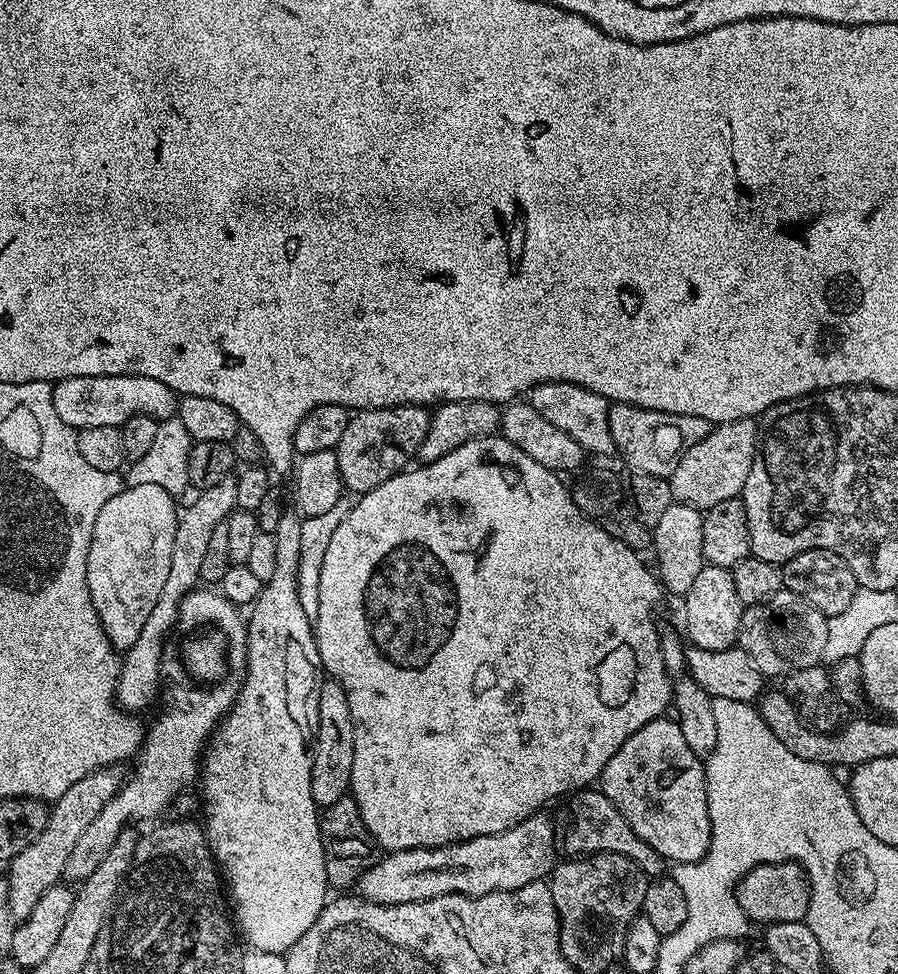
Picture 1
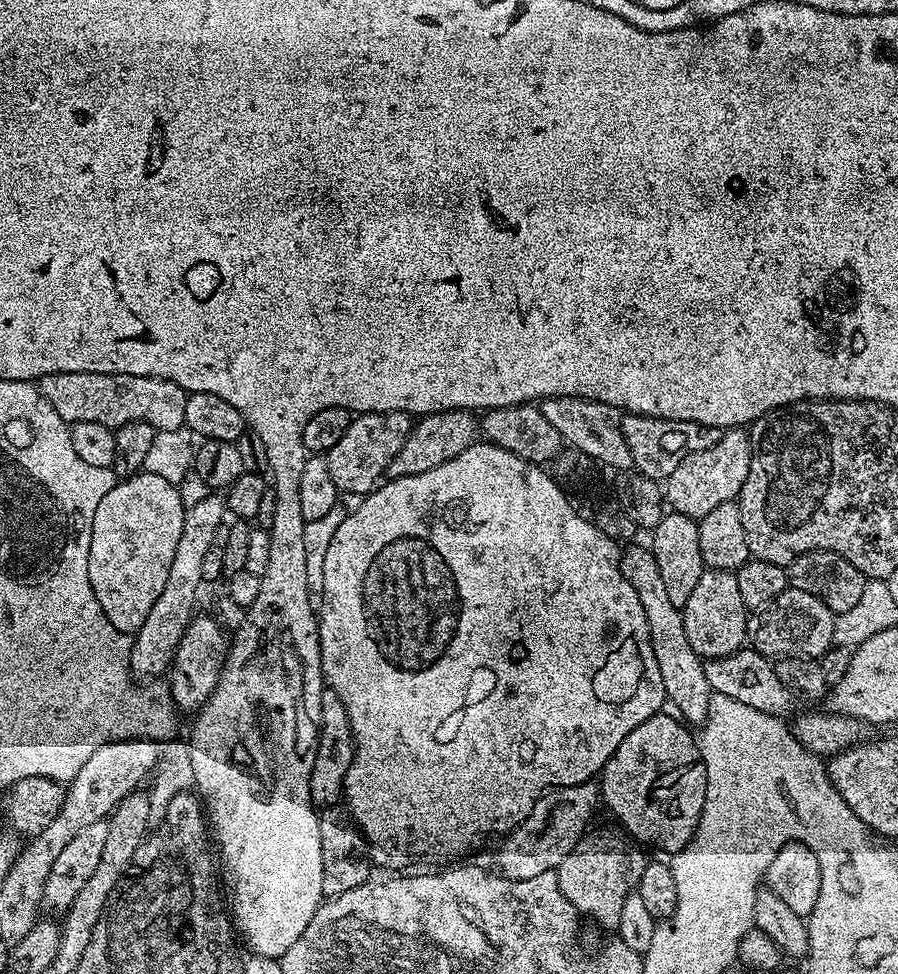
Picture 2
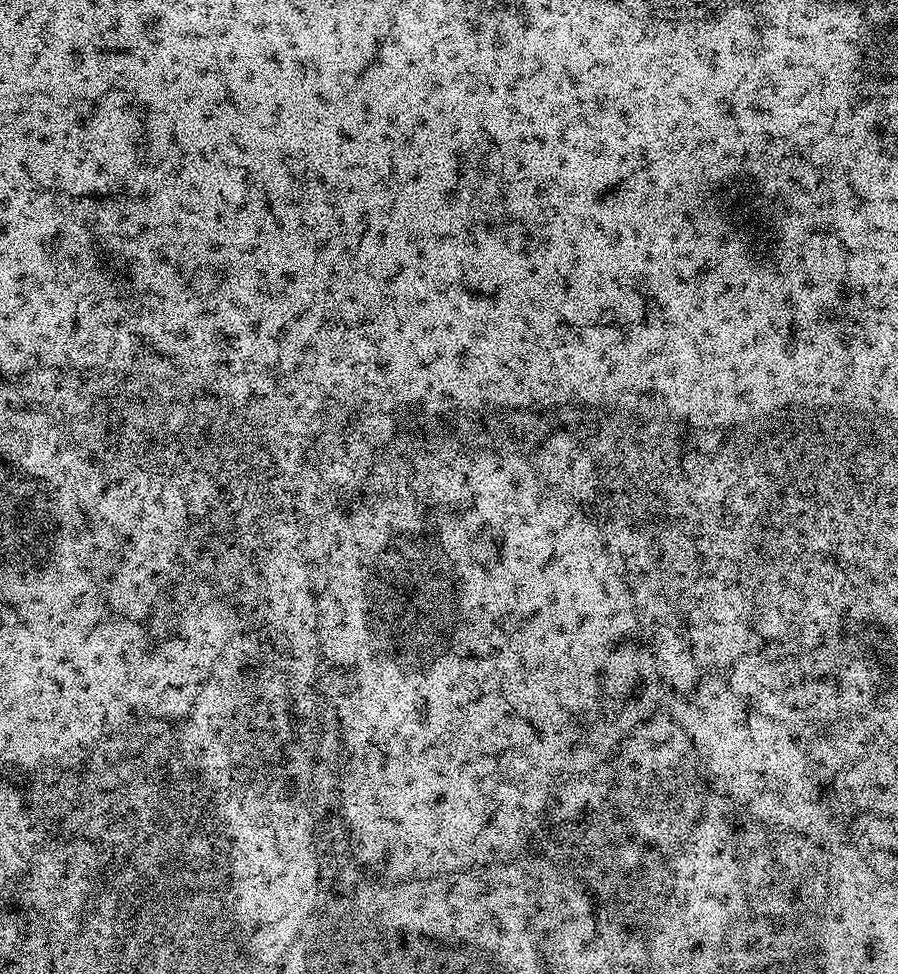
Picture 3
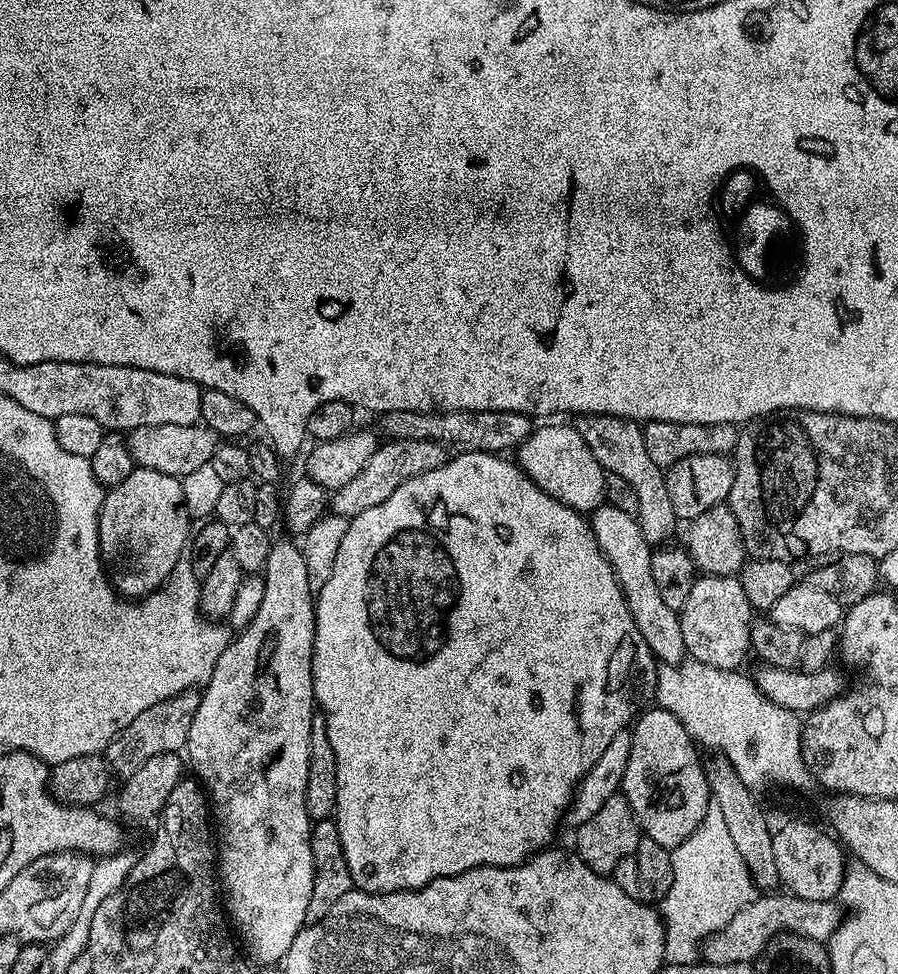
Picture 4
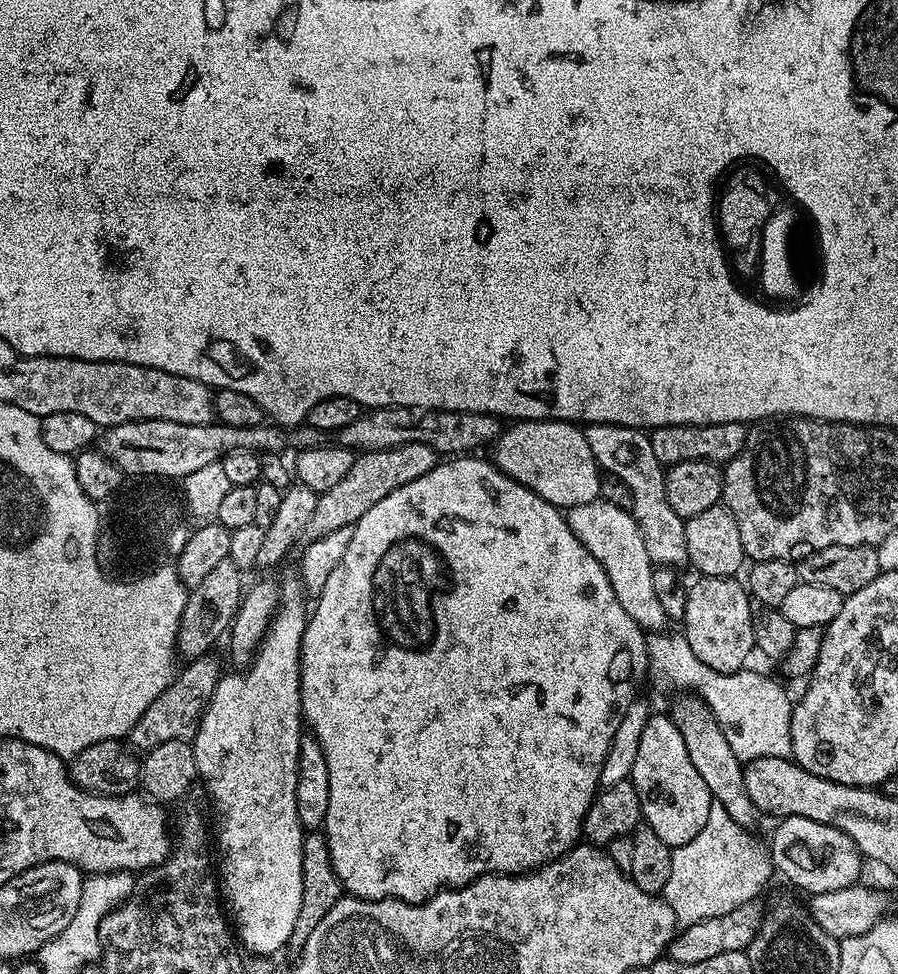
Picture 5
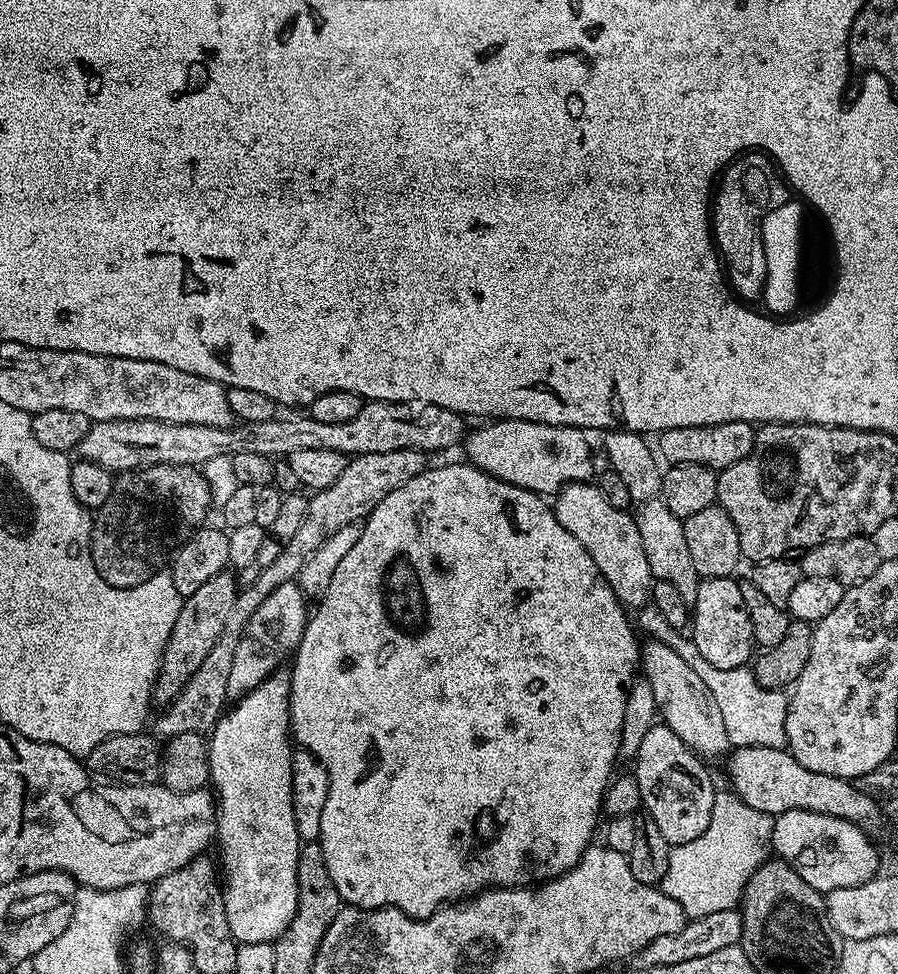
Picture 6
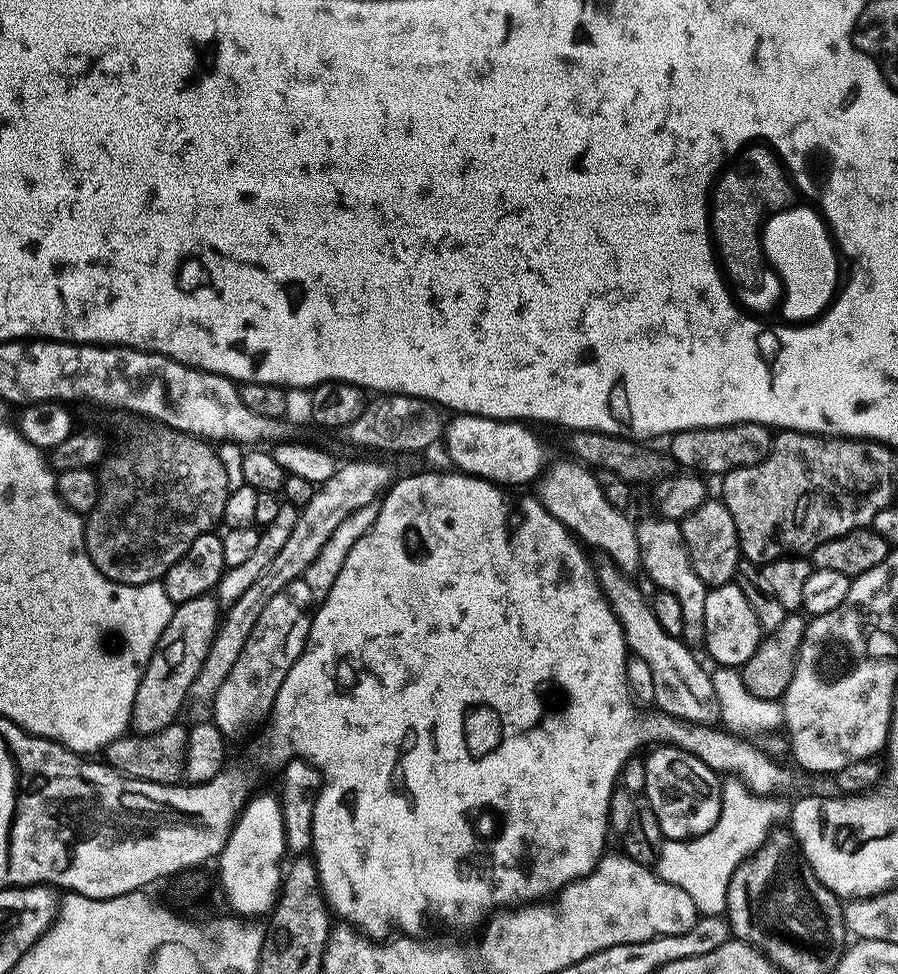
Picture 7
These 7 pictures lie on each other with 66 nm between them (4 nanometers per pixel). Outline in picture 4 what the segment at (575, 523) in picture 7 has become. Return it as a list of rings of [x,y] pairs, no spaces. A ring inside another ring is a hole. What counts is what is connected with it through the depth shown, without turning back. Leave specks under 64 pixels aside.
[[[605,502],[590,513],[590,527],[602,554],[612,563],[620,589],[626,598],[626,606],[634,618],[634,626],[638,626],[638,634],[646,638],[646,646],[650,646],[652,655],[660,662],[675,665],[681,663],[686,653],[682,642],[680,618],[677,612],[666,606],[666,602],[662,602],[658,586],[654,586],[654,578],[650,571],[653,549],[646,542],[646,538],[642,538],[642,530],[635,516]]]

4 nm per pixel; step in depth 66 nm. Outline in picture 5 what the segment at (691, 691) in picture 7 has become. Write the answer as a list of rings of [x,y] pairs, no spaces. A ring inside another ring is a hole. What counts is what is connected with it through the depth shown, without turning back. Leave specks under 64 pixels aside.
[[[695,699],[692,700],[680,700],[670,709],[672,720],[678,726],[682,738],[686,742],[686,754],[690,754],[690,762],[694,762],[698,774],[702,774],[702,782],[706,782],[713,801],[721,803],[726,814],[730,814],[730,818],[734,818],[734,822],[738,822],[740,828],[752,830],[756,824],[756,819],[761,819],[762,813],[759,808],[754,806],[754,802],[750,802],[750,794],[746,794],[742,761],[736,757],[734,750],[730,750],[730,742],[726,742],[712,711],[704,707],[703,703],[697,702]]]

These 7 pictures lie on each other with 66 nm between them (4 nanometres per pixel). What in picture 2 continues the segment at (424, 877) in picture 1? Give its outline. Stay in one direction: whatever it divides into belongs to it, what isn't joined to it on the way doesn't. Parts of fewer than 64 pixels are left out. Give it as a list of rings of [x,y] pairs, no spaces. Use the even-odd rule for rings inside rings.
[[[596,782],[553,788],[545,792],[538,798],[534,810],[530,810],[528,817],[501,839],[504,841],[500,844],[499,875],[505,876],[508,880],[525,880],[535,878],[538,874],[555,872],[556,867],[562,862],[562,858],[566,858],[566,854],[570,854],[574,850],[574,846],[578,846],[578,842],[584,839],[589,831],[588,823],[591,822],[596,807],[599,809],[601,804],[600,785]]]

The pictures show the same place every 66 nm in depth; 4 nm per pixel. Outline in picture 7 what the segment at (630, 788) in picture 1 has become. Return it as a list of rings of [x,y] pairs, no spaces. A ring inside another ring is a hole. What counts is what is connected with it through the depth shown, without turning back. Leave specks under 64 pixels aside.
[[[656,746],[649,752],[652,753],[644,756],[646,780],[642,796],[654,810],[665,841],[691,842],[694,837],[709,832],[718,822],[721,777],[697,756],[680,748]]]

